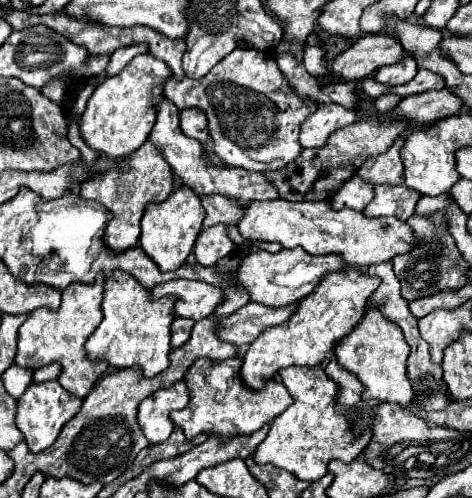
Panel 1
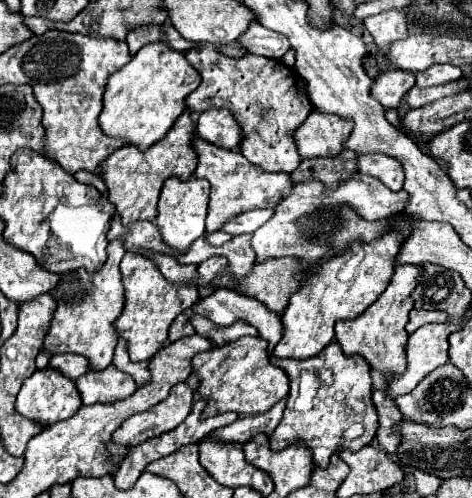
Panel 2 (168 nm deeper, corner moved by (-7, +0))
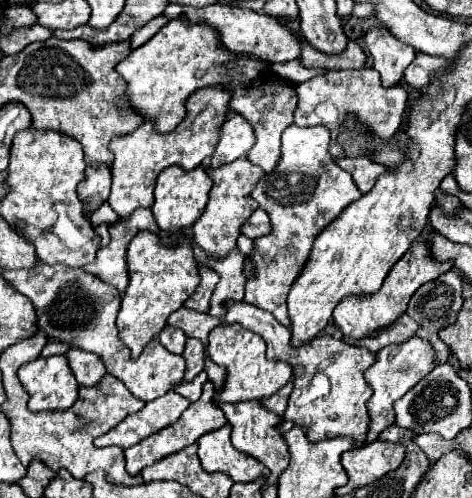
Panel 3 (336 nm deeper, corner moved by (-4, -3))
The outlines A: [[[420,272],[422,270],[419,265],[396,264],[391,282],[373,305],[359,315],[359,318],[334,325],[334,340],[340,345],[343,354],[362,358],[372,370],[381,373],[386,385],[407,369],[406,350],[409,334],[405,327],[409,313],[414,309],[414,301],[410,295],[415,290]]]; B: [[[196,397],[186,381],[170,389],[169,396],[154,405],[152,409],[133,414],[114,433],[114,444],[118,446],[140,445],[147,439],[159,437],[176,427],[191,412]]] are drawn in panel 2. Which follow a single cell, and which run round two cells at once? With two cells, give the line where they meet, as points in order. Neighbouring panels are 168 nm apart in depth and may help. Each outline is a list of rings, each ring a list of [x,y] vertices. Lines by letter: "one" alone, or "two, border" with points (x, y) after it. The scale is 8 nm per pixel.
A: one
B: one

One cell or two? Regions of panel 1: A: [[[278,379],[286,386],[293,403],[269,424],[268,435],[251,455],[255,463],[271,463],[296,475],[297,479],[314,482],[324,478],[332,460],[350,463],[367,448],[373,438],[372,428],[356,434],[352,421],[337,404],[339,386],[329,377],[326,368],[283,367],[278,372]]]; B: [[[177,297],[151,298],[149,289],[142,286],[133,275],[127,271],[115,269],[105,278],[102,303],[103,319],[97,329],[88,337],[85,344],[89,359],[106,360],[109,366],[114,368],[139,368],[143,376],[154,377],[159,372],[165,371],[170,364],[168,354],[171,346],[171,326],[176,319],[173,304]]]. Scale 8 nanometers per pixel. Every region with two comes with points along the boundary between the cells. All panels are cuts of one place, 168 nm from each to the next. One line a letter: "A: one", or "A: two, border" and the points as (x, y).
A: one
B: one

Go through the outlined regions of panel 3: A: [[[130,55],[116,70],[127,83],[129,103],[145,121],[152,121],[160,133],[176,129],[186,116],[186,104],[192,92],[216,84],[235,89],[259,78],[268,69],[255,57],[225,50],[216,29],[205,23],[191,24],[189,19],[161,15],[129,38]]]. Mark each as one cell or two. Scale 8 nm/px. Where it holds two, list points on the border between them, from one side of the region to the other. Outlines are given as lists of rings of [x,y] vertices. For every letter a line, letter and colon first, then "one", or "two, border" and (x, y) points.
A: two, border (170, 18), (144, 43), (131, 49)

